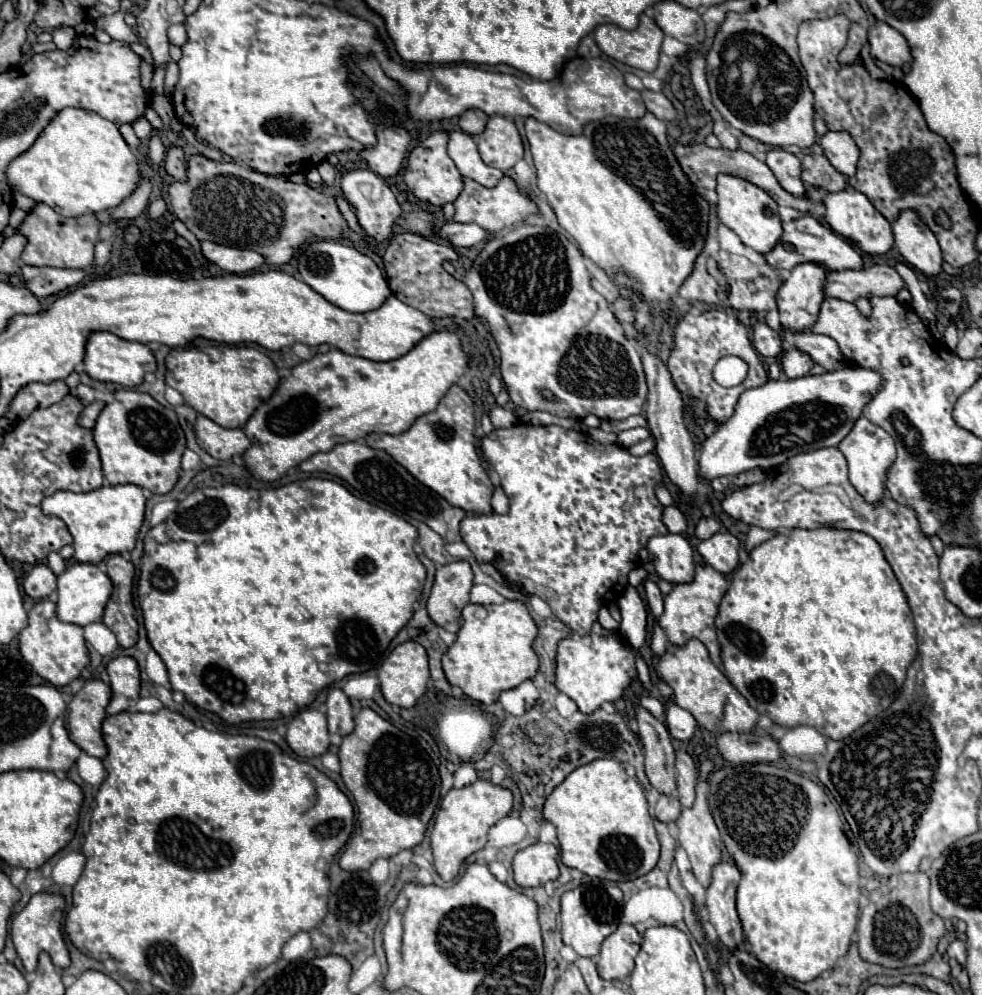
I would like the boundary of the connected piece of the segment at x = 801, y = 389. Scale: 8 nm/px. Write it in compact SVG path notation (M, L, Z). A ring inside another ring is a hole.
M846 366L834 372L826 372L822 376L802 376L794 380L768 380L764 386L744 390L736 404L734 416L728 422L720 424L718 430L702 446L702 454L698 460L702 476L712 480L716 476L746 472L756 466L768 470L768 468L780 466L790 456L826 448L826 446L838 446L842 438L852 430L852 424L862 414L862 408L878 392L880 384L882 380L878 372Z

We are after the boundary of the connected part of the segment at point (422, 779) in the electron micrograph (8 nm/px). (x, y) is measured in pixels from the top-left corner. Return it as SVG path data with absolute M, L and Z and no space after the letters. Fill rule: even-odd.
M362 708L354 716L354 722L356 722L354 732L342 740L338 750L338 758L342 766L340 776L356 802L358 822L360 822L360 832L348 840L346 850L340 856L340 868L344 868L346 872L368 870L378 858L390 858L402 850L412 850L414 846L418 846L426 834L428 822L440 800L438 768L432 762L432 758L420 748L418 742L402 734L398 728L394 728L390 722L380 718L370 708Z

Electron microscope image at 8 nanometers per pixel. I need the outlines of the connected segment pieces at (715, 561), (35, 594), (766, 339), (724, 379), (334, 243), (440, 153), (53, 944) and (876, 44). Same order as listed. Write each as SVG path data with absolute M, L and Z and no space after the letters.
M718 532L698 544L702 558L722 574L728 574L738 566L738 548L740 542L730 532Z
M36 564L30 574L26 574L22 586L30 598L46 598L56 590L56 576L46 564Z
M756 324L752 332L752 344L764 358L776 358L782 354L782 338L778 332L768 328L766 324Z
M724 356L724 360L718 360L716 368L714 368L714 380L726 388L736 386L744 380L748 372L748 366L744 364L744 360L736 358L736 356Z
M318 240L312 242L300 256L298 272L302 280L314 288L318 294L322 294L328 302L336 304L338 308L344 308L348 312L372 312L388 300L392 294L386 282L384 272L378 268L378 264L358 252L352 246L346 246L338 240Z
M436 130L428 138L420 140L408 154L406 158L406 168L404 168L404 182L408 190L422 202L428 202L432 206L442 208L448 202L454 202L458 194L462 192L462 174L458 168L452 164L448 152L448 132L446 130Z
M34 894L30 898L30 902L26 904L26 908L16 914L12 918L12 926L10 926L10 936L12 942L16 946L16 952L26 968L26 972L34 972L36 964L38 964L38 954L40 952L48 952L52 958L52 964L56 968L68 968L70 966L70 956L66 950L66 942L62 938L62 912L64 912L64 898L60 894Z
M876 22L870 32L868 32L868 42L872 46L872 56L876 56L878 60L892 64L892 66L904 66L912 60L910 54L910 46L906 42L906 38L894 30L892 26L884 24L884 22Z

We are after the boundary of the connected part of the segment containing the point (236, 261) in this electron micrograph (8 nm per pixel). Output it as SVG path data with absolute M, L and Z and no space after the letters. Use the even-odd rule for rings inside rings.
M210 240L202 242L202 254L218 264L222 270L232 274L244 274L250 270L258 270L264 264L264 256L254 250L242 250L242 248L230 248L222 246Z

